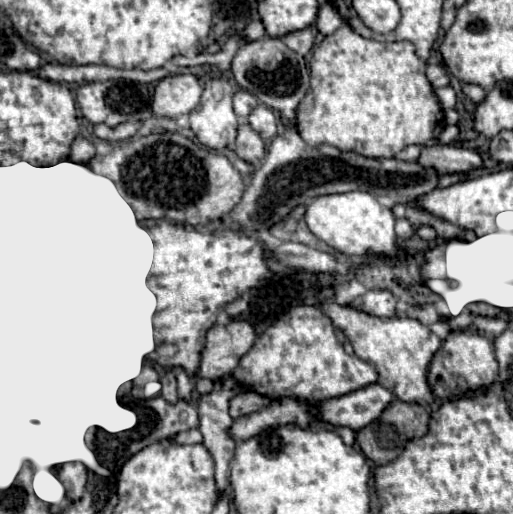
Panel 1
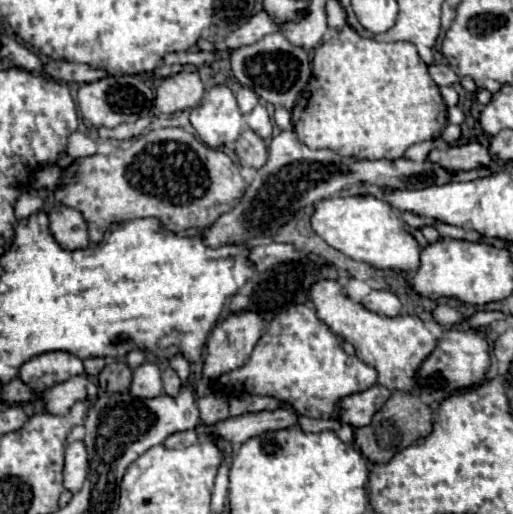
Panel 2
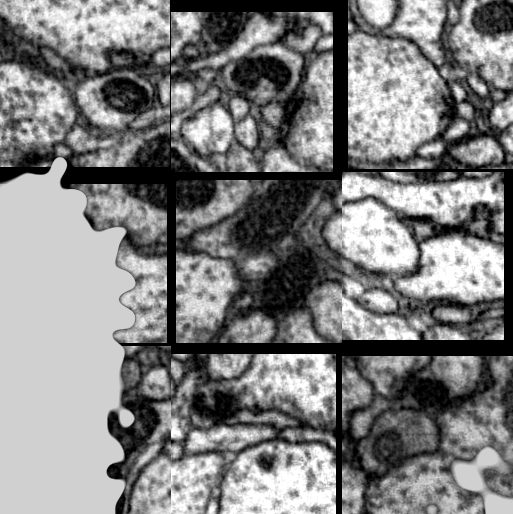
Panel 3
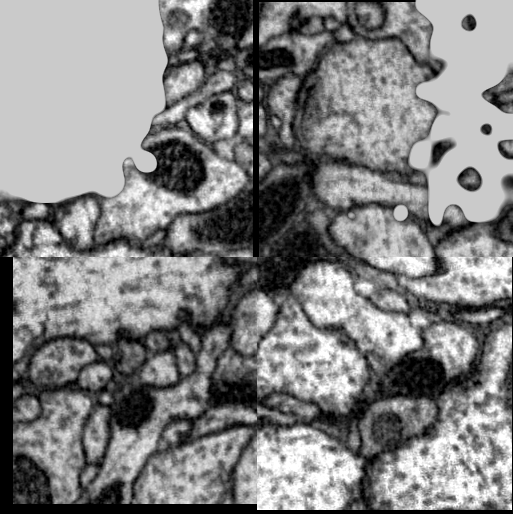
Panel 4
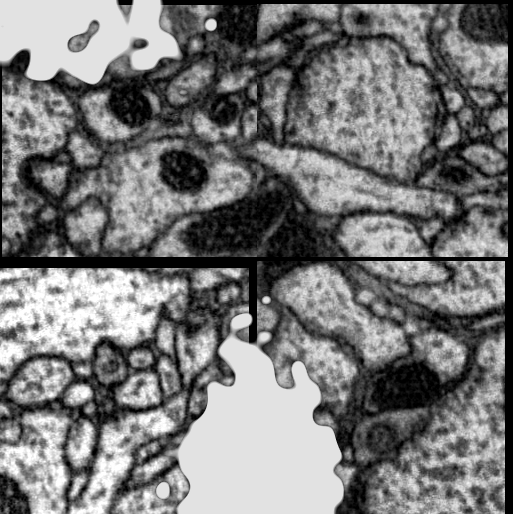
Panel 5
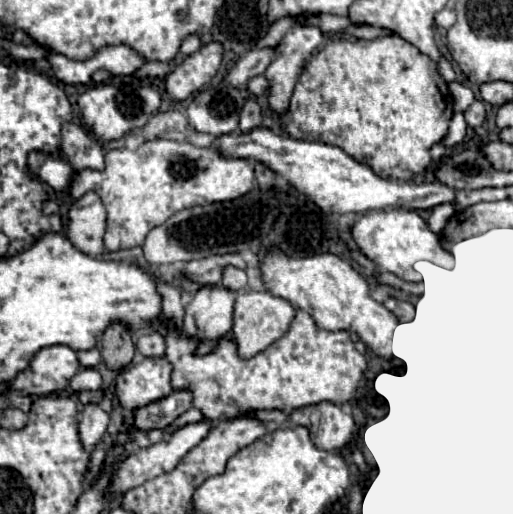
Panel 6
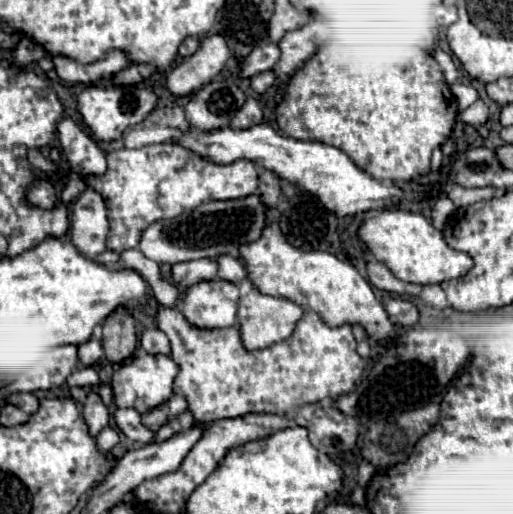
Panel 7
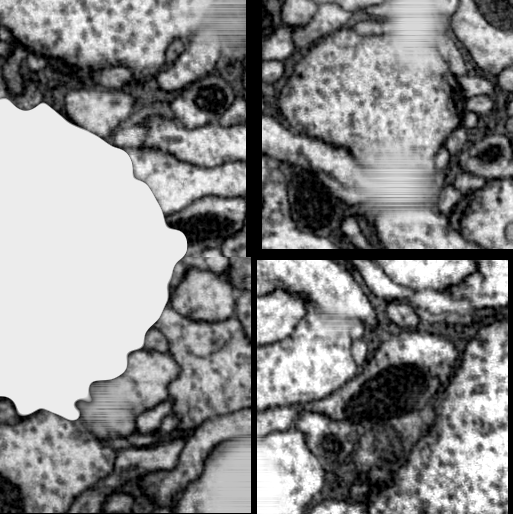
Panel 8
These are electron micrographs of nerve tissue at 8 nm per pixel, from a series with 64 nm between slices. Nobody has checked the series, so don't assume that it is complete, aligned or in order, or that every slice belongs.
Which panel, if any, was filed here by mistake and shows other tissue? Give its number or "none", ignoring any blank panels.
none

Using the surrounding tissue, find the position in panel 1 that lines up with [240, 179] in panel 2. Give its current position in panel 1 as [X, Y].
[240, 179]

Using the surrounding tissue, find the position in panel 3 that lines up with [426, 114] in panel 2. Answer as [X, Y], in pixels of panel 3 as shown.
[431, 111]

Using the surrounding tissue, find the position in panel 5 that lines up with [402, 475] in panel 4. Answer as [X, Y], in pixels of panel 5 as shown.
[396, 483]

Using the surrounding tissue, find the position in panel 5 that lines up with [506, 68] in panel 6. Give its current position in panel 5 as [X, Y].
[500, 72]

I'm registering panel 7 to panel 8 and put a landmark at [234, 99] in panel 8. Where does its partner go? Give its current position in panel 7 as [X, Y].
[245, 99]

